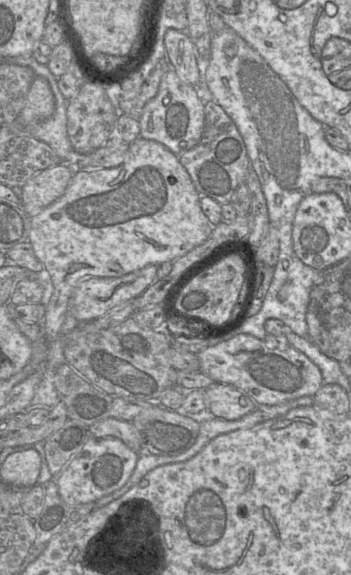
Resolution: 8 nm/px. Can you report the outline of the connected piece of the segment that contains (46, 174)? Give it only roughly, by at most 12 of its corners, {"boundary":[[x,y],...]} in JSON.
{"boundary":[[58,164],[29,178],[22,206],[38,215],[65,193],[72,176]]}

